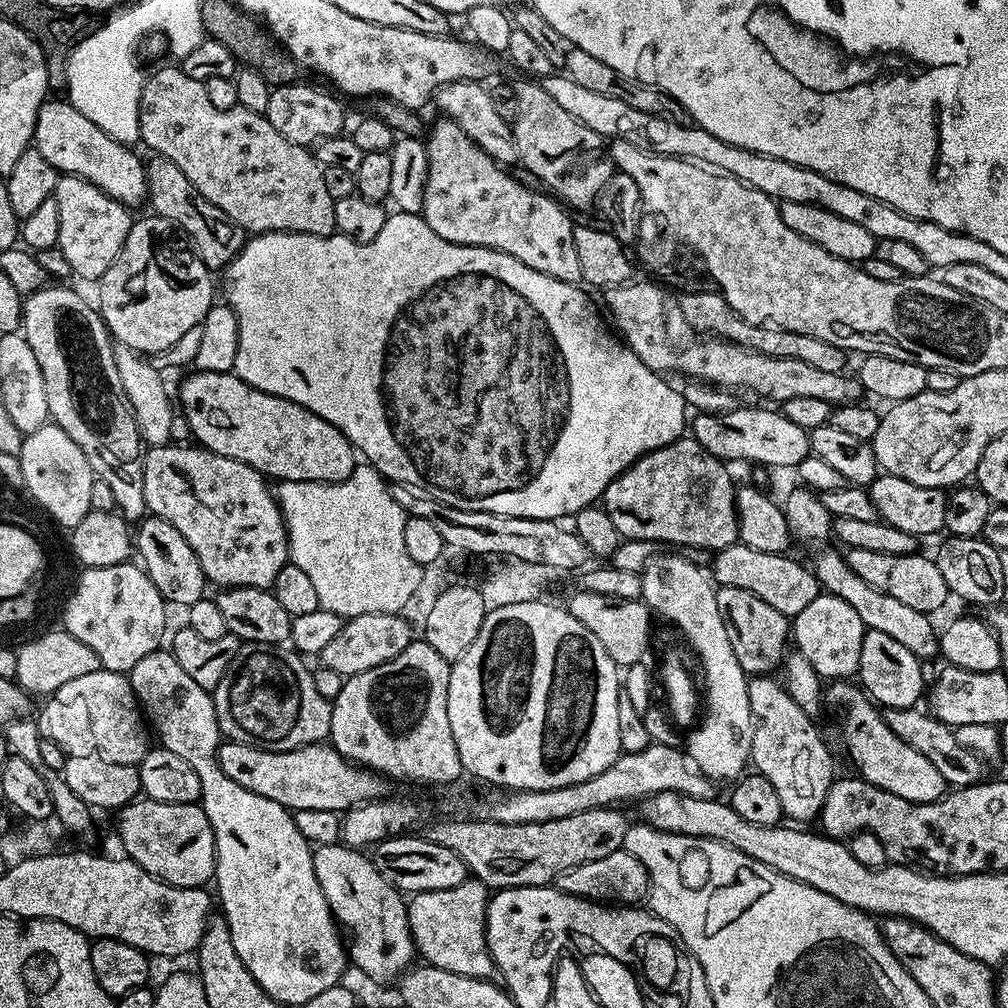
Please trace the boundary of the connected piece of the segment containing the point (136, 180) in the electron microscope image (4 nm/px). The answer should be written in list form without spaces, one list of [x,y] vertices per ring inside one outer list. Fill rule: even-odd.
[[[49,98],[45,100],[38,110],[38,122],[32,138],[34,147],[40,151],[42,158],[46,158],[46,162],[50,162],[50,166],[56,168],[57,173],[65,176],[81,176],[86,182],[98,186],[98,190],[102,190],[107,196],[114,198],[129,210],[136,210],[140,203],[143,205],[147,201],[145,161],[143,159],[140,161],[132,153],[133,149],[129,145],[119,144],[117,140],[110,138],[110,134],[106,134],[98,126],[94,126],[94,122],[90,122],[90,118],[86,118],[86,114],[78,111],[67,99]]]

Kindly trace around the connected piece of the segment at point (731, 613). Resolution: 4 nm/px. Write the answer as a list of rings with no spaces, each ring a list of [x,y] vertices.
[[[717,587],[716,599],[718,614],[722,614],[722,626],[726,626],[726,638],[730,638],[730,647],[734,650],[734,658],[738,658],[738,666],[746,674],[772,674],[785,663],[786,649],[790,644],[790,620],[774,606],[762,602],[758,594],[750,594],[750,590]]]

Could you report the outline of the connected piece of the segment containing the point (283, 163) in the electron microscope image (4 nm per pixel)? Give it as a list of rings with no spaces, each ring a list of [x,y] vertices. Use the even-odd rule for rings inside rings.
[[[178,66],[160,68],[153,76],[149,75],[145,79],[140,95],[140,140],[142,144],[149,148],[149,153],[164,156],[170,162],[174,162],[174,166],[178,166],[178,170],[182,170],[182,174],[186,174],[186,178],[194,186],[194,190],[198,190],[198,194],[202,194],[202,198],[206,198],[206,202],[214,202],[214,206],[218,206],[221,216],[233,220],[239,228],[244,229],[245,233],[301,232],[302,234],[314,234],[315,236],[331,236],[336,232],[336,219],[334,218],[336,201],[330,198],[330,193],[326,190],[326,182],[322,178],[324,169],[321,168],[315,155],[305,145],[295,144],[286,138],[282,138],[282,134],[278,134],[278,130],[274,130],[274,126],[270,126],[267,116],[262,112],[246,110],[239,106],[230,110],[217,110],[210,103],[210,97],[206,95],[204,81],[198,78],[190,78]]]

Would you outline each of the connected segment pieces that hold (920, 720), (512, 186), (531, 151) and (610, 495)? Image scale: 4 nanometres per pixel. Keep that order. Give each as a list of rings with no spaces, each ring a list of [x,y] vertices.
[[[923,707],[914,708],[884,708],[882,715],[886,726],[906,742],[906,746],[914,746],[922,758],[927,758],[938,766],[938,774],[942,774],[945,785],[965,788],[971,784],[981,783],[985,779],[984,764],[959,740],[957,733],[949,728],[947,724],[933,716],[931,711]]]
[[[440,118],[431,128],[432,125],[426,132],[428,177],[424,183],[422,209],[424,221],[430,226],[430,230],[434,230],[438,238],[446,238],[446,242],[493,248],[518,258],[518,262],[526,262],[526,266],[550,278],[579,285],[582,281],[582,265],[578,263],[578,250],[574,250],[574,220],[567,216],[569,213],[551,195],[534,194],[534,190],[518,186],[511,171],[492,160],[490,154],[483,152],[468,137],[466,130],[458,126],[458,122]]]
[[[528,78],[521,81],[515,85],[518,114],[512,124],[519,163],[526,170],[538,174],[538,178],[546,182],[548,192],[559,197],[569,209],[588,208],[591,204],[593,207],[614,171],[609,145],[603,136],[594,134],[590,126],[566,114],[566,110],[546,94],[539,82]]]
[[[691,434],[681,435],[679,440],[670,442],[665,448],[659,448],[653,452],[647,452],[640,459],[635,460],[628,469],[622,474],[618,474],[610,482],[610,486],[606,486],[602,497],[602,508],[608,512],[610,521],[614,522],[617,527],[617,534],[625,540],[651,540],[657,546],[663,544],[681,544],[684,548],[712,548],[711,550],[719,550],[729,548],[730,545],[737,543],[740,538],[738,530],[738,518],[736,517],[736,489],[737,485],[732,484],[732,476],[728,473],[729,465],[723,460],[719,460],[714,454],[710,454]]]

